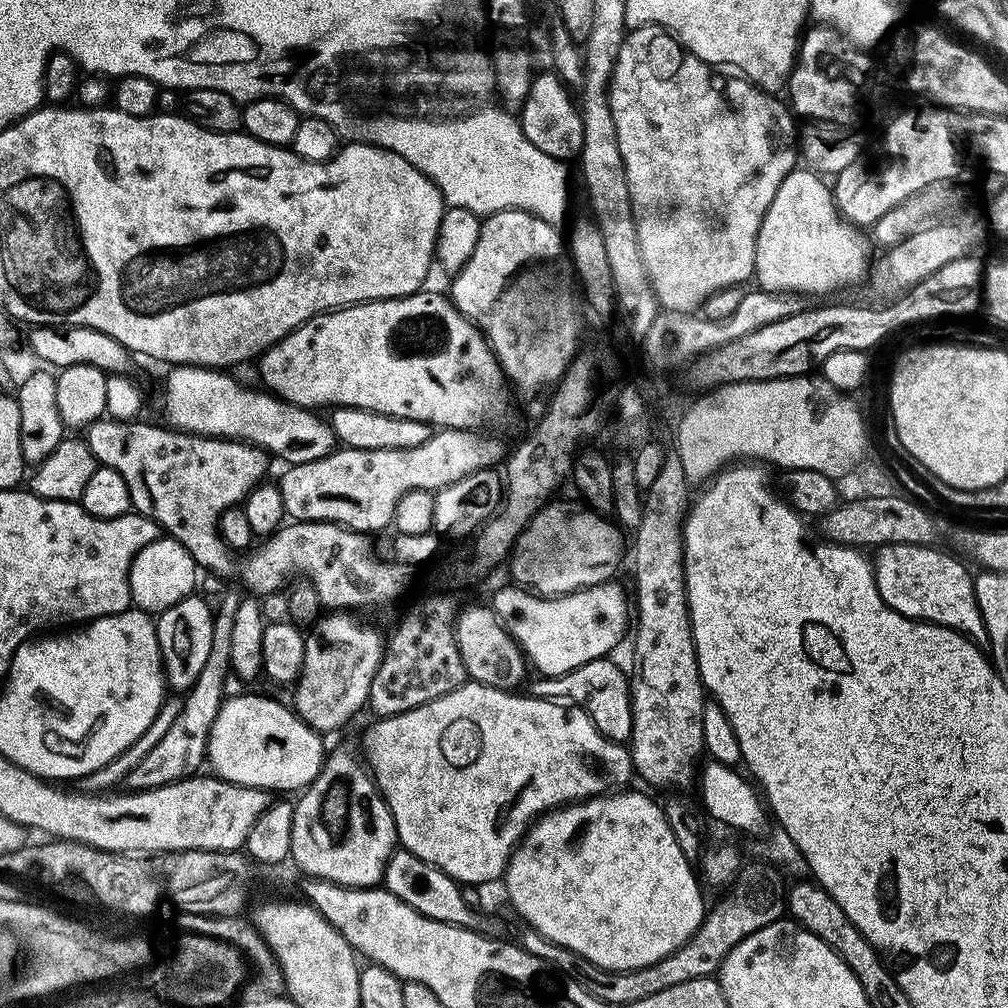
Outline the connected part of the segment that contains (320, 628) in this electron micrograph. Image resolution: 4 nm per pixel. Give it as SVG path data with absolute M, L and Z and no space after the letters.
M348 610L321 615L304 637L304 661L300 679L294 685L294 711L315 732L336 732L368 702L370 682L384 657L385 637L376 628L363 624Z

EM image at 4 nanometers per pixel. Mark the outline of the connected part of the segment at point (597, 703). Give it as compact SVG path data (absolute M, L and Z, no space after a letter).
M612 658L602 660L591 660L582 666L578 666L574 670L570 670L561 676L551 678L537 679L537 684L530 688L531 695L538 696L542 700L556 700L567 702L572 706L582 706L587 712L588 717L594 722L594 726L598 726L598 730L606 738L610 738L616 744L624 744L631 741L632 738L632 698L630 695L630 680L618 665L612 661Z

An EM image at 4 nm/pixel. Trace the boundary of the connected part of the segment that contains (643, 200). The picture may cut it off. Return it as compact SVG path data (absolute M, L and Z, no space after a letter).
M655 27L633 28L624 37L624 45L618 56L615 76L612 79L611 106L614 114L614 126L618 130L618 150L622 150L622 162L626 170L626 182L630 190L630 202L634 214L634 226L638 238L638 250L642 254L642 266L648 275L648 287L651 295L656 295L659 307L666 312L692 314L716 292L726 287L743 285L747 276L753 275L756 266L756 239L762 218L778 192L778 186L797 167L798 164L798 128L794 113L779 95L765 92L763 88L747 78L732 74L727 80L723 71L717 70L705 60L699 60L689 52L675 35Z

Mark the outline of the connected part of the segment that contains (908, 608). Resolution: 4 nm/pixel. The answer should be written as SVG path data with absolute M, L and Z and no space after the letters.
M882 544L875 549L870 563L878 586L878 594L882 598L882 602L886 602L886 606L890 606L895 612L906 618L949 628L958 634L962 634L971 644L984 646L988 643L988 631L986 630L986 622L982 618L982 610L978 606L976 582L973 573L968 573L967 566L969 567L969 565L959 555L957 556L943 552L940 546Z

